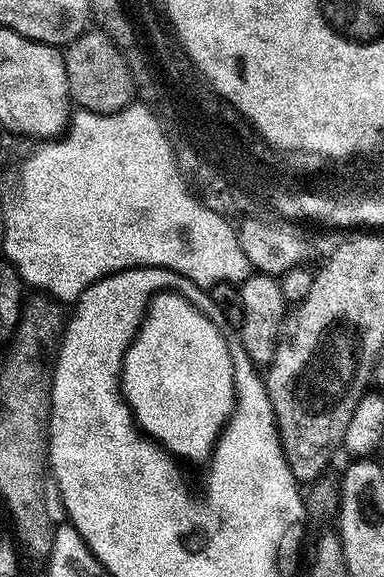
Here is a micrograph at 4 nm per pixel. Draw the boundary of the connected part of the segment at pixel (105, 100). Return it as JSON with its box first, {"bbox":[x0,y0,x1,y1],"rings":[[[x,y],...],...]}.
{"bbox":[63,31,136,115],"rings":[[[85,31],[80,36],[74,37],[70,41],[72,44],[65,48],[63,52],[63,61],[67,71],[67,81],[71,87],[71,99],[84,112],[96,112],[99,115],[109,115],[119,112],[128,107],[136,95],[134,79],[131,77],[130,68],[127,60],[120,54],[117,47],[111,47],[104,36],[98,36],[92,32]]]}

